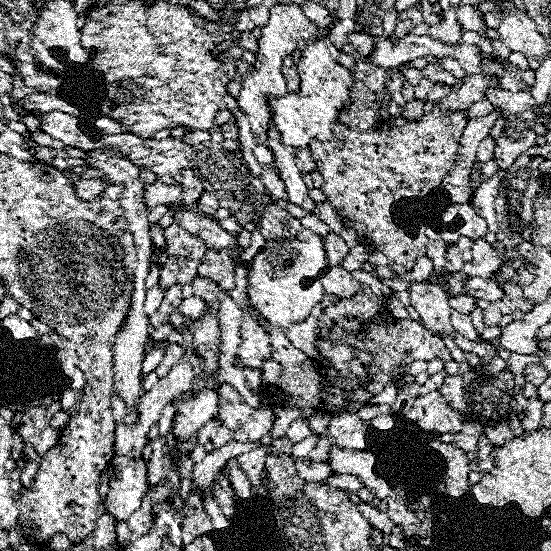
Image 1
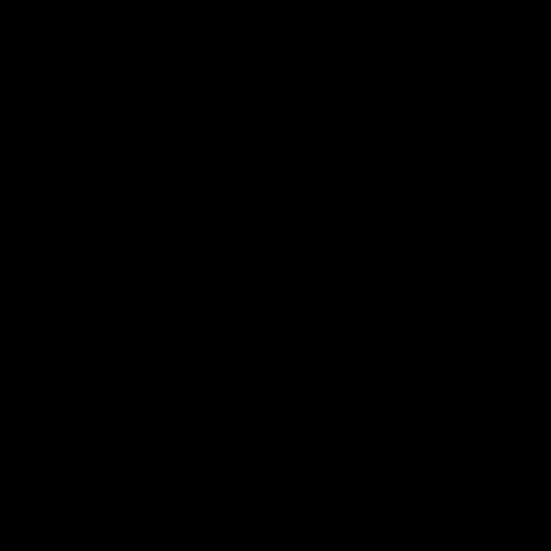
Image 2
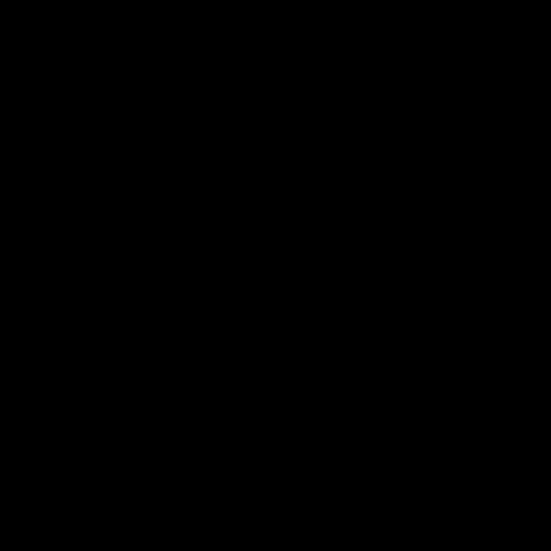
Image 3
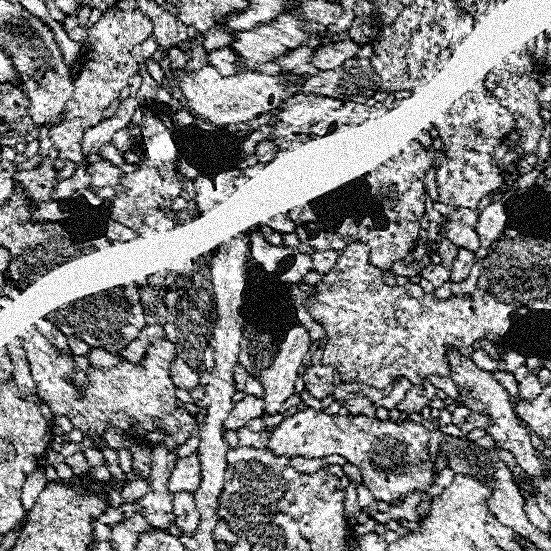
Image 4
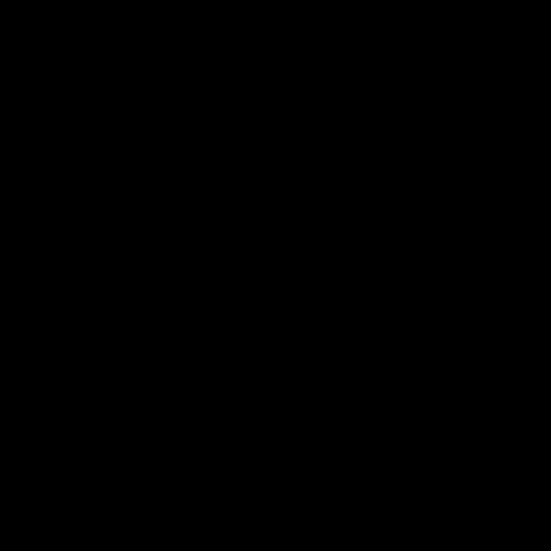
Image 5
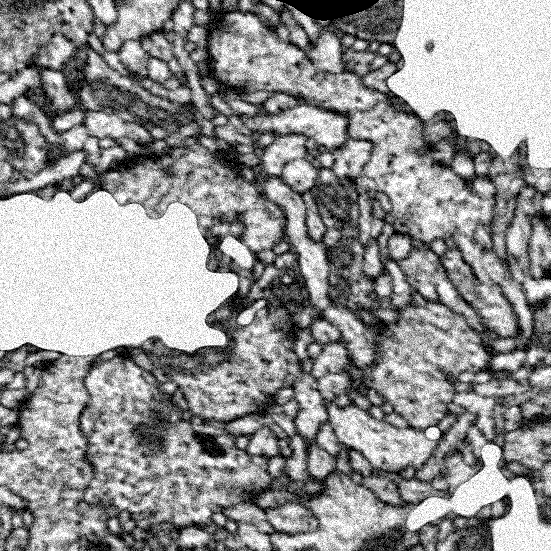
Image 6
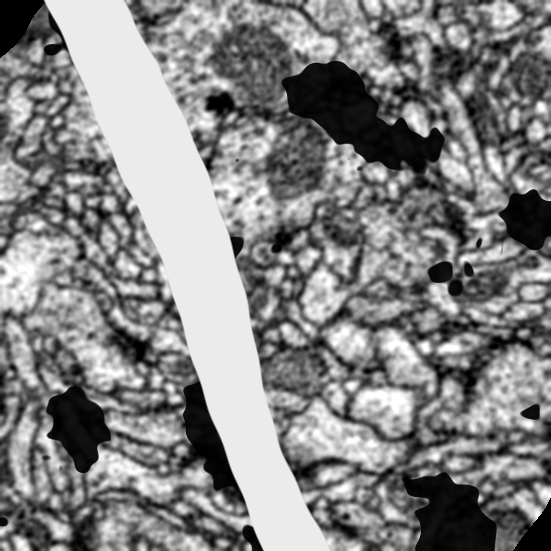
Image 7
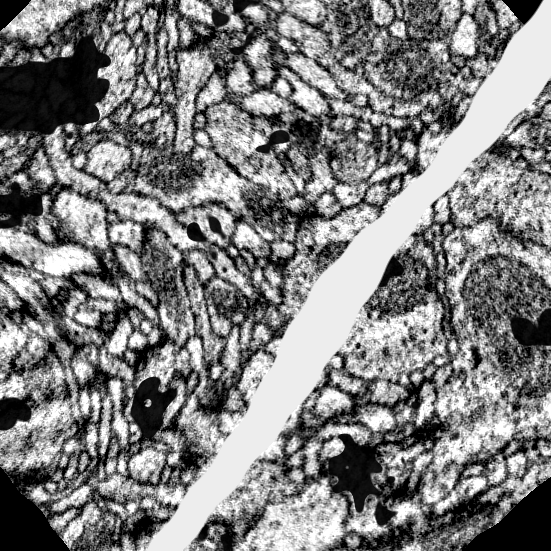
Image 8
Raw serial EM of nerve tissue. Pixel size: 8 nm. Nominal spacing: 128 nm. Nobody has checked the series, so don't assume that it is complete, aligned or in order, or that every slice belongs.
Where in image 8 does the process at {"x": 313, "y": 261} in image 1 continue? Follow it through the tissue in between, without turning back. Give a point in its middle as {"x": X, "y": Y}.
{"x": 109, "y": 160}

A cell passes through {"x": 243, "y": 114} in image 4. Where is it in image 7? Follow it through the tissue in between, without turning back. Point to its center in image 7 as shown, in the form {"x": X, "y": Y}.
{"x": 13, "y": 285}

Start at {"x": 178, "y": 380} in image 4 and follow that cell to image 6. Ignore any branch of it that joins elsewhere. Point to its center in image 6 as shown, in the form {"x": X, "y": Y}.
{"x": 372, "y": 264}

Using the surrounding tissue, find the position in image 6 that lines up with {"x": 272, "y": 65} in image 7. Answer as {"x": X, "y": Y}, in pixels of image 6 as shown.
{"x": 145, "y": 420}

